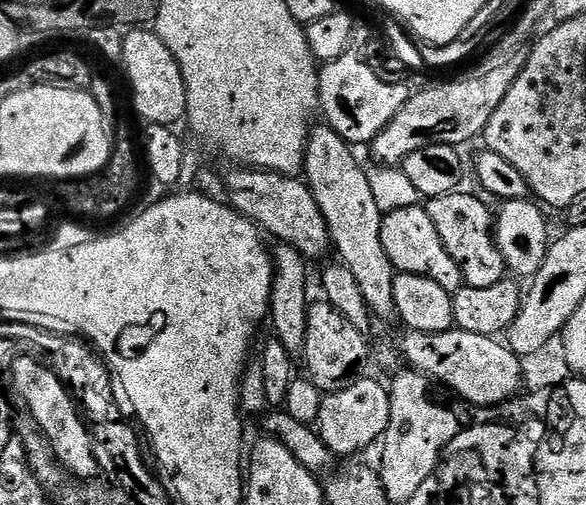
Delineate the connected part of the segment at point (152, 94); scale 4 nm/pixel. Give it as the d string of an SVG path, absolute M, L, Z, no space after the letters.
M133 28L122 37L123 56L120 65L125 66L129 77L129 90L133 93L133 106L142 118L142 123L150 126L178 125L177 121L186 117L187 88L183 84L183 72L171 56L167 44L152 29Z

